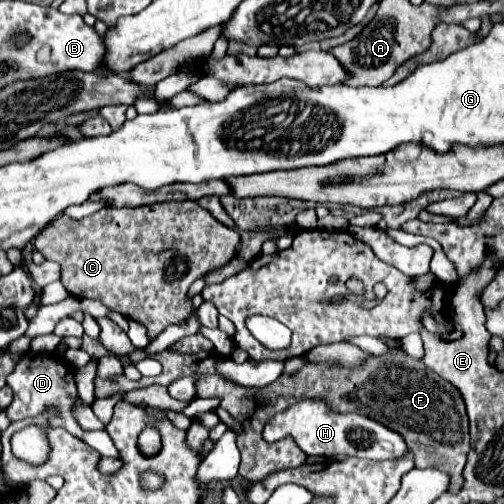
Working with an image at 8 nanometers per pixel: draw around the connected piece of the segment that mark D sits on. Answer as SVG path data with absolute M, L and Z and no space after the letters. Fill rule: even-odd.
M28 352L28 354L24 354L24 358L16 364L14 372L8 376L8 384L10 384L10 388L14 390L14 400L12 400L12 404L8 406L8 410L6 410L12 420L38 416L38 414L42 414L42 412L51 406L51 408L55 408L60 412L58 416L52 417L50 423L52 426L65 428L73 436L84 440L88 446L92 446L94 450L98 450L98 452L104 454L104 456L120 458L120 452L118 452L118 448L114 446L114 442L110 440L110 436L108 436L106 430L84 432L84 430L76 424L76 420L72 418L72 405L74 398L78 396L78 394L76 394L76 384L74 384L74 366L72 366L72 364L66 364L64 360L54 358L52 354L34 354L34 352Z

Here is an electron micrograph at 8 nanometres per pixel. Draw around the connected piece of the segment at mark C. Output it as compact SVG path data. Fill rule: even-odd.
M172 200L138 208L106 206L82 220L72 220L62 214L52 220L34 242L36 250L42 252L46 260L54 260L62 266L60 282L72 296L100 300L106 308L140 322L146 328L150 340L156 340L156 336L172 324L186 324L194 312L192 300L188 298L192 282L202 278L206 272L228 264L234 258L238 244L240 234L220 224L194 200Z

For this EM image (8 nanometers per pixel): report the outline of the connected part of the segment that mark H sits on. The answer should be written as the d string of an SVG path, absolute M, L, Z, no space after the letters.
M302 400L294 404L290 410L274 416L274 420L270 420L264 428L264 440L268 442L276 442L286 436L292 436L304 452L308 450L308 456L320 456L320 458L340 454L340 456L356 456L364 460L398 460L408 454L402 436L398 438L394 430L366 416L332 412L326 404L320 404L316 400Z

